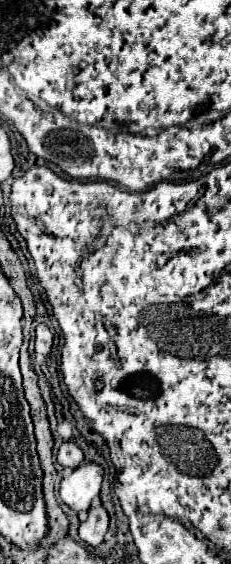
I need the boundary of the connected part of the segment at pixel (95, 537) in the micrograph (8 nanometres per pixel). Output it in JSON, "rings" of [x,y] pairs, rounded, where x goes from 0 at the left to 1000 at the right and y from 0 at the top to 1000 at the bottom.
{"rings":[[[411,890],[394,897],[394,904],[377,908],[377,918],[342,933],[342,954],[377,968],[411,972],[411,968],[429,968],[446,961],[463,933],[472,933],[472,915],[463,915],[455,901],[429,890]]]}

